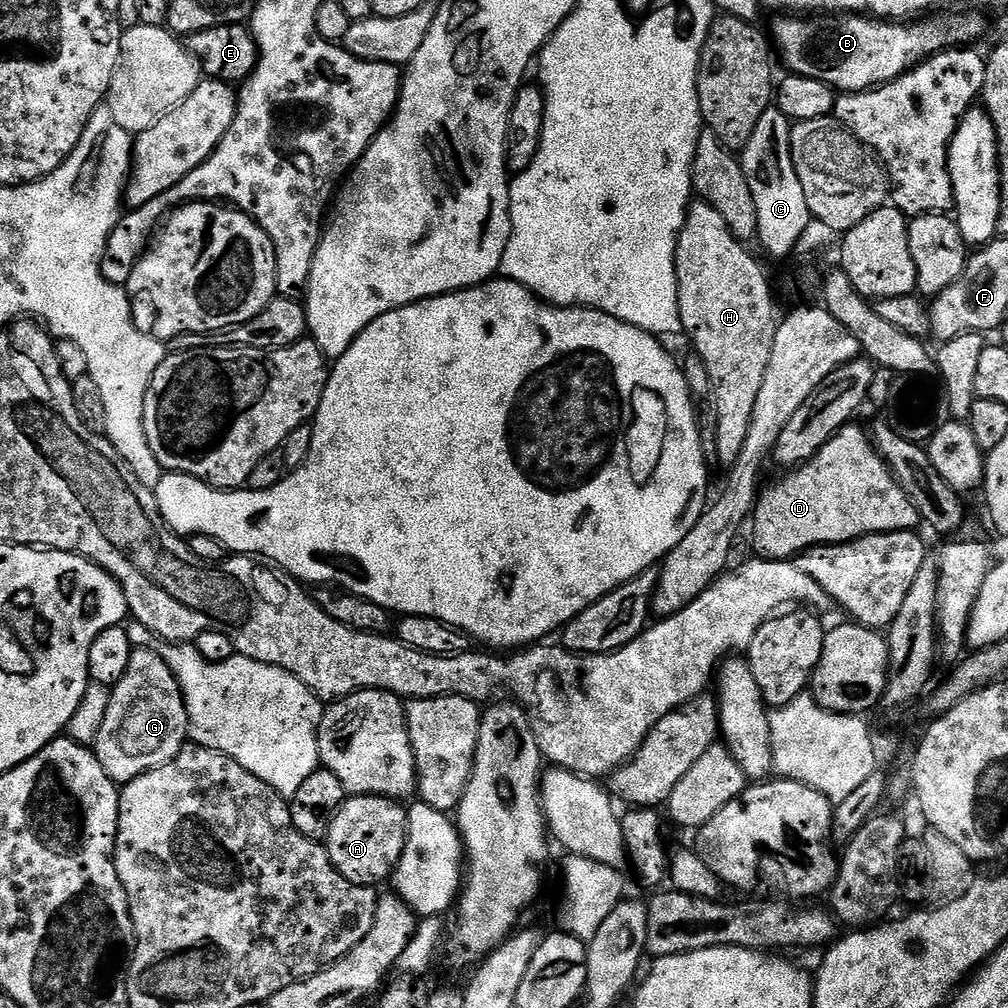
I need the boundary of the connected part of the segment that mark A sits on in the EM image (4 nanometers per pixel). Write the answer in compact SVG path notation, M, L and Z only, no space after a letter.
M348 796L328 831L326 847L334 866L350 882L380 886L395 873L408 841L408 813L403 803L386 796Z

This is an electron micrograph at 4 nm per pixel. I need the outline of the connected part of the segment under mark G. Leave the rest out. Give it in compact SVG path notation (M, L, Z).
M155 647L136 648L130 658L130 666L126 666L126 674L122 674L122 678L111 689L106 718L102 718L102 726L98 730L94 751L98 762L102 762L102 770L106 770L106 774L110 774L117 785L126 785L134 778L173 760L184 749L189 736L188 707L170 666Z

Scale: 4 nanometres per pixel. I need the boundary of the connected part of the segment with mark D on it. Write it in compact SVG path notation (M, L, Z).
M856 427L834 434L813 460L791 469L777 484L769 488L767 485L759 493L750 517L757 557L792 560L808 548L846 544L876 532L910 532L921 527L920 512L914 502L910 502L880 457L869 433Z

